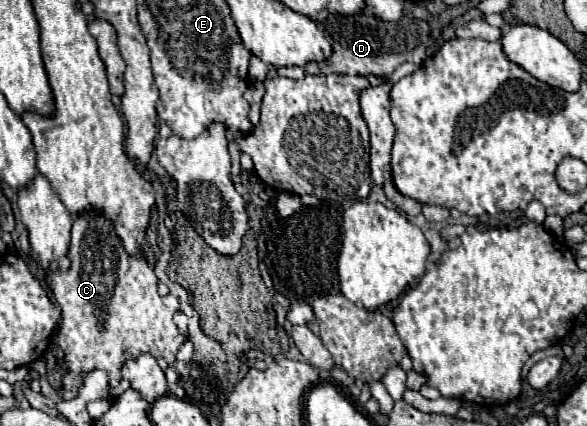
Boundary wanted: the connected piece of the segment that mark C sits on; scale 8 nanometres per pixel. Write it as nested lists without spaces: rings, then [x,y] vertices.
[[[86,212],[78,216],[72,224],[72,244],[70,244],[70,270],[54,272],[48,276],[48,284],[52,288],[52,294],[62,310],[62,322],[56,332],[58,346],[66,354],[66,366],[70,372],[84,376],[92,370],[104,370],[110,378],[110,388],[116,388],[122,380],[122,366],[128,358],[136,358],[140,354],[152,354],[154,358],[164,358],[168,364],[176,362],[176,352],[184,344],[184,336],[178,332],[174,324],[174,312],[180,310],[178,298],[168,294],[160,296],[156,290],[158,278],[154,274],[154,268],[144,258],[130,258],[122,242],[112,230],[112,224],[108,218]]]

